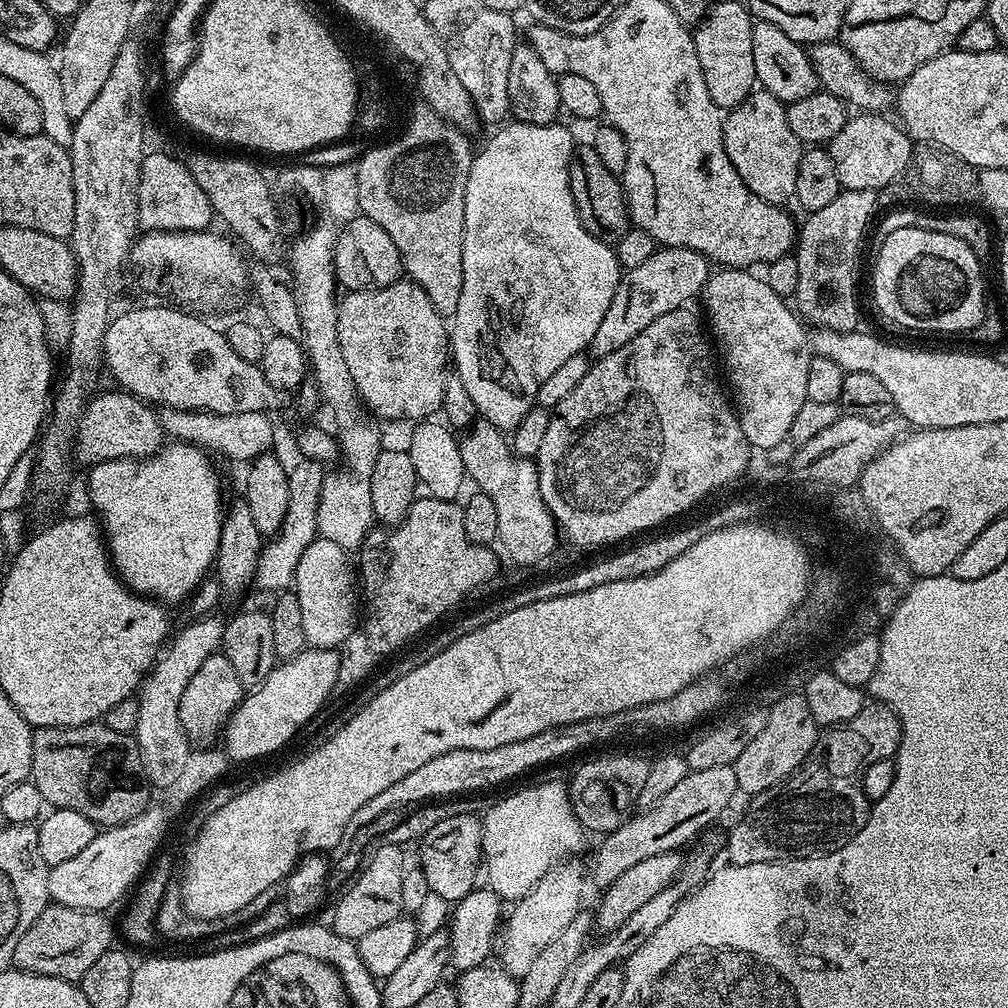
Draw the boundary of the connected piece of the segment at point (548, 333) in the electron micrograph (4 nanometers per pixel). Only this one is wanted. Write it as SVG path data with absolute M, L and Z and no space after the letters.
M508 122L503 126L497 127L496 132L484 144L484 149L477 151L472 157L472 165L470 166L470 174L466 178L466 206L464 207L464 237L462 238L462 294L456 303L456 312L450 318L450 360L454 365L455 375L462 378L462 386L466 386L466 394L470 394L470 402L474 402L477 413L483 419L488 420L501 430L511 430L517 428L522 422L522 418L526 418L526 414L531 412L536 404L536 395L538 394L538 386L542 386L542 382L546 382L546 378L550 378L550 374L554 374L554 370L558 370L558 366L562 366L562 362L566 362L566 358L581 355L591 345L594 333L597 332L598 326L602 322L602 317L606 315L606 309L610 306L610 298L614 298L614 290L620 285L620 277L622 269L620 260L616 256L615 247L607 240L599 240L594 234L590 234L580 224L578 218L578 210L574 206L574 194L570 190L570 174L568 173L568 164L572 160L572 149L574 147L574 139L572 140L572 132L568 128L563 128L560 122L551 124L521 124L519 122Z

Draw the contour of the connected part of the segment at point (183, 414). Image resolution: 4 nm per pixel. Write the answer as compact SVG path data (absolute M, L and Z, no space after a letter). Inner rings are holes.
M161 407L158 415L160 425L169 437L187 444L195 444L197 448L209 453L221 452L232 460L251 462L271 449L268 447L272 444L272 424L263 412L224 414Z

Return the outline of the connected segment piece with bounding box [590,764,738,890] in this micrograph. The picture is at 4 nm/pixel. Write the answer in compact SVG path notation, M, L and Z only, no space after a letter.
M731 764L714 766L710 770L689 772L687 776L678 782L678 786L671 787L655 805L649 807L647 811L640 810L629 816L622 826L618 826L601 839L604 841L601 842L600 849L597 850L596 857L592 860L592 868L590 864L591 883L593 880L598 886L597 889L603 890L611 886L622 874L626 874L626 870L630 870L630 866L635 866L646 858L654 858L654 854L666 854L667 852L683 849L683 844L685 846L691 845L705 829L712 826L712 823L727 810L728 803L735 796L738 796L738 789L736 775Z

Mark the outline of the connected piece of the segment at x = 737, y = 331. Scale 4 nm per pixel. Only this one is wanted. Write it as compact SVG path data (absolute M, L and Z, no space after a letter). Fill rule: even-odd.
M726 267L713 271L704 284L703 315L706 317L711 339L718 349L723 371L724 368L728 371L727 383L730 388L732 383L731 391L734 393L735 403L740 407L738 415L742 434L752 448L768 448L788 439L790 426L798 415L798 410L802 410L804 403L809 400L806 394L806 373L810 370L814 353L810 347L809 333L807 331L804 333L805 325L801 317L793 311L785 297L770 290L763 275L756 273L755 276L754 273L752 270Z

